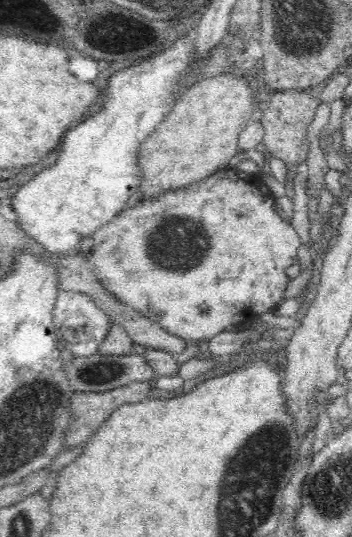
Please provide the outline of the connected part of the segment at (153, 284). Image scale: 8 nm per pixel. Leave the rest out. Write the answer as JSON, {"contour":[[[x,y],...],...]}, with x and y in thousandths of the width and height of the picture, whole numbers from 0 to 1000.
{"contour":[[[676,311],[616,315],[616,322],[557,337],[548,345],[531,345],[531,348],[497,356],[474,356],[435,371],[406,371],[395,382],[386,380],[384,385],[344,393],[307,419],[287,423],[259,439],[267,462],[250,475],[250,486],[270,516],[304,540],[327,547],[327,557],[369,568],[395,579],[395,585],[449,601],[491,626],[540,639],[568,631],[591,637],[639,613],[651,615],[659,603],[707,603],[727,587],[778,579],[787,568],[804,561],[804,547],[824,525],[815,497],[827,497],[844,486],[844,464],[855,460],[855,447],[830,419],[787,399],[781,384],[784,371],[767,352],[756,350],[739,324],[702,324]]]}

